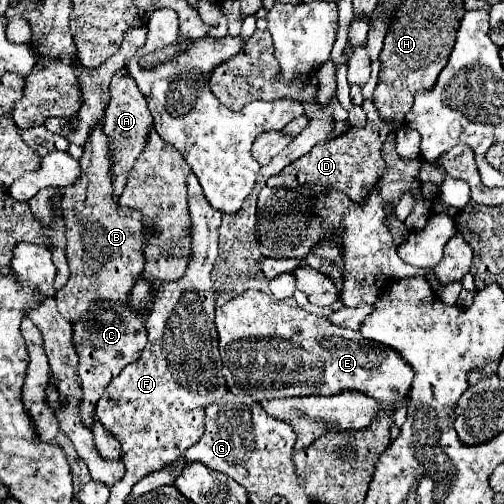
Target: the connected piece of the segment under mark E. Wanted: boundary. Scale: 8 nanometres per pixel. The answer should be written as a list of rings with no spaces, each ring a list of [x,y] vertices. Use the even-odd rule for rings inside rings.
[[[248,287],[242,295],[228,299],[220,309],[216,309],[214,321],[220,339],[220,355],[224,365],[222,373],[228,389],[234,395],[248,395],[256,401],[264,401],[296,395],[330,395],[342,389],[358,389],[376,399],[400,399],[408,395],[414,379],[414,369],[408,367],[396,349],[364,339],[360,331],[336,327],[324,317],[306,313],[302,307],[278,301],[270,289],[264,293],[256,287]]]

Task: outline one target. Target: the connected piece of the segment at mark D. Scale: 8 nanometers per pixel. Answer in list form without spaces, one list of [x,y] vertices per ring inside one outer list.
[[[364,101],[362,109],[368,117],[364,127],[350,127],[346,133],[334,137],[332,141],[318,143],[308,155],[300,157],[296,163],[288,165],[284,171],[270,177],[266,181],[266,185],[268,187],[300,187],[300,185],[304,185],[304,187],[312,189],[314,193],[340,189],[356,203],[364,201],[364,195],[368,195],[368,191],[374,187],[374,183],[384,173],[386,163],[380,155],[380,147],[382,147],[390,127],[380,119],[378,113],[374,113],[372,101]]]

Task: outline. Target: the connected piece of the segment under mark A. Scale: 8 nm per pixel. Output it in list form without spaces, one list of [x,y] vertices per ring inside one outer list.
[[[128,69],[116,71],[110,83],[110,105],[106,107],[104,117],[104,133],[108,135],[110,143],[110,175],[112,175],[112,187],[114,187],[114,199],[118,199],[124,191],[128,171],[132,169],[134,161],[140,157],[140,153],[146,149],[148,135],[152,131],[152,115],[148,111],[146,99],[136,87],[136,81],[128,75]]]

